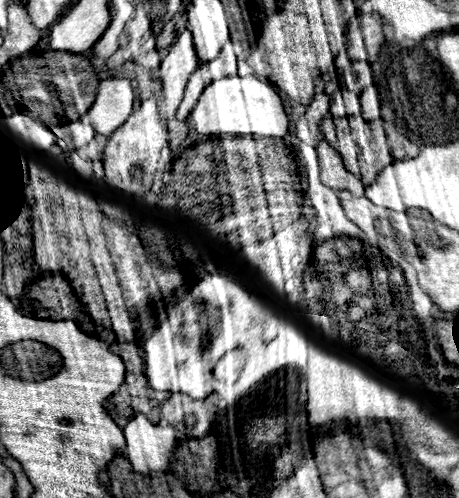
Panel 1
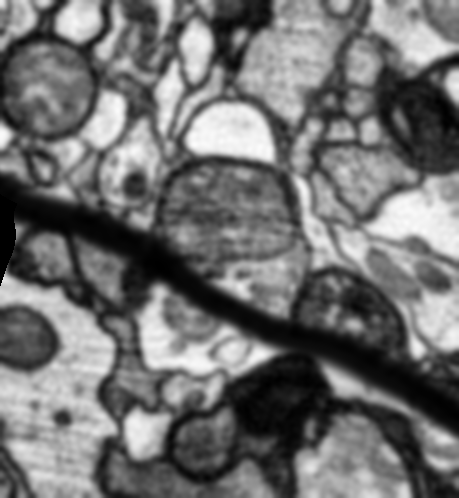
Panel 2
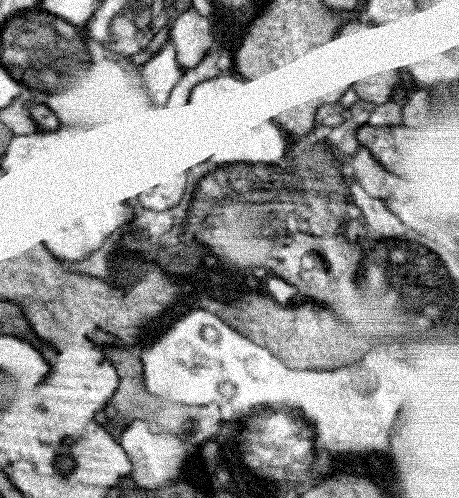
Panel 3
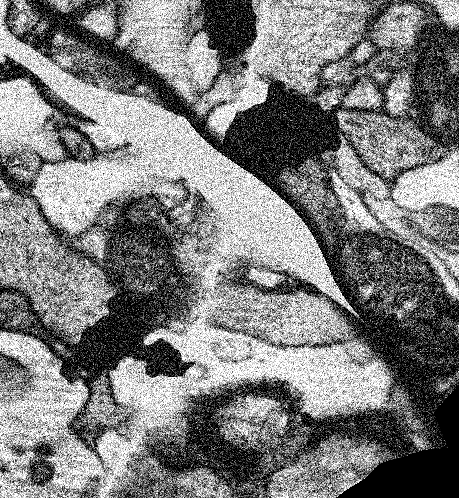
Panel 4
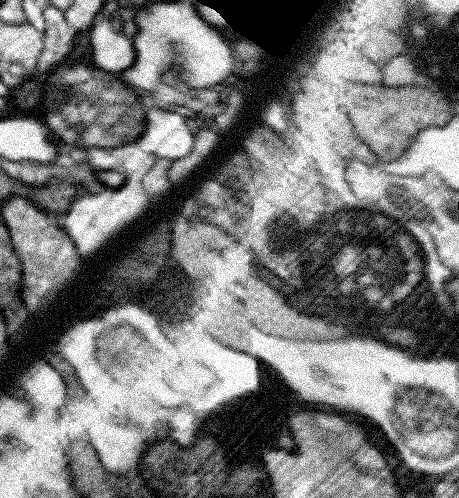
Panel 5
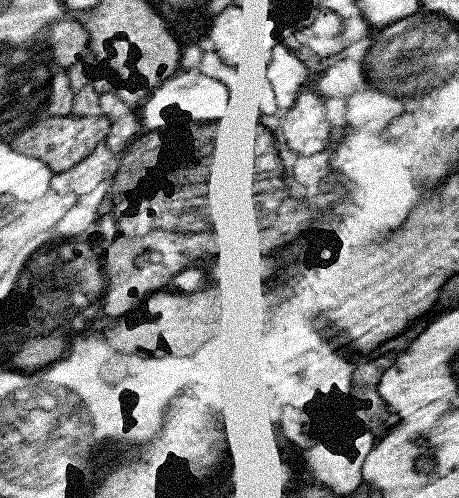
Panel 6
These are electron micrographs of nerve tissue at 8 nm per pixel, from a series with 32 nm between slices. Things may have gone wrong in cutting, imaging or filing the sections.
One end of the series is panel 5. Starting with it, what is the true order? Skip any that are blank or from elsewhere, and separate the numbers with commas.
5, 2, 1, 4, 3, 6

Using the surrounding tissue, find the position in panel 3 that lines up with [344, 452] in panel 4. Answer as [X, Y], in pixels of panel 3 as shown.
[355, 488]

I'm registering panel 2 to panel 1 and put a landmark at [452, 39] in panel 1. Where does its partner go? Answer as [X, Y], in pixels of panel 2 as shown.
[456, 71]

